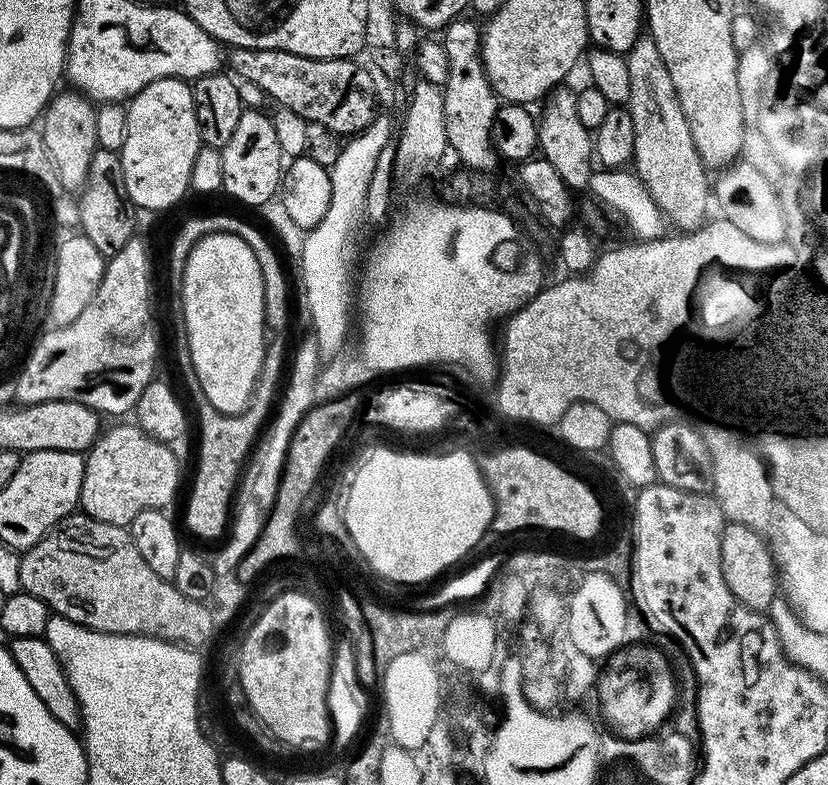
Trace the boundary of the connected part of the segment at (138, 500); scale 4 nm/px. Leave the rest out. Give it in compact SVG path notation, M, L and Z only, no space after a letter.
M116 422L113 428L105 427L101 431L100 437L96 439L96 443L88 449L84 456L84 477L82 478L82 494L80 495L79 507L82 509L83 515L94 518L98 522L106 522L107 524L119 524L121 526L131 525L134 518L138 518L138 514L142 514L142 510L150 510L151 508L167 509L168 503L176 496L176 487L180 484L180 464L176 461L176 456L172 453L173 449L169 445L163 444L161 440L156 440L153 436L148 436L135 423L120 424L124 422Z

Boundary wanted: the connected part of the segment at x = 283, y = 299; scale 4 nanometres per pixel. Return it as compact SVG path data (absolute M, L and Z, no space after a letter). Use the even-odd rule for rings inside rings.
M234 214L231 220L208 220L208 224L220 224L220 232L229 232L242 238L242 242L250 246L254 258L258 258L258 270L262 272L264 322L271 340L264 354L262 370L250 394L250 402L239 414L222 414L214 410L214 406L210 406L203 394L197 395L194 420L195 423L196 420L200 423L200 457L196 460L196 477L192 480L192 493L188 496L188 513L185 514L184 520L188 523L189 530L204 540L212 540L220 535L223 537L229 527L230 505L233 503L234 493L242 475L242 465L257 443L258 433L265 427L273 411L274 401L282 384L282 373L286 368L283 336L288 328L288 284L284 281L284 268L280 265L281 253L276 253L271 242L254 225L247 224L240 214Z

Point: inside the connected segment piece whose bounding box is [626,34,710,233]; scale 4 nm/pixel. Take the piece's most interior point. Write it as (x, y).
(667, 162)

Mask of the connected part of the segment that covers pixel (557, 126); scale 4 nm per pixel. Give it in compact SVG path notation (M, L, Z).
M568 86L553 88L543 101L542 107L544 113L539 113L538 116L539 155L546 162L550 162L550 166L554 166L569 190L587 189L588 179L594 171L594 136L578 119L576 92L568 89Z

